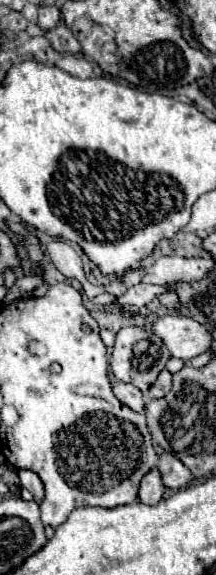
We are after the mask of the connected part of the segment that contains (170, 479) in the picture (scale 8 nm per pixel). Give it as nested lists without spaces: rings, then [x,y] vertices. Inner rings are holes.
[[[169,452],[161,454],[161,458],[159,458],[155,468],[161,472],[165,488],[179,490],[179,488],[185,488],[191,482],[189,468],[181,460],[177,460],[173,454],[169,454]]]

